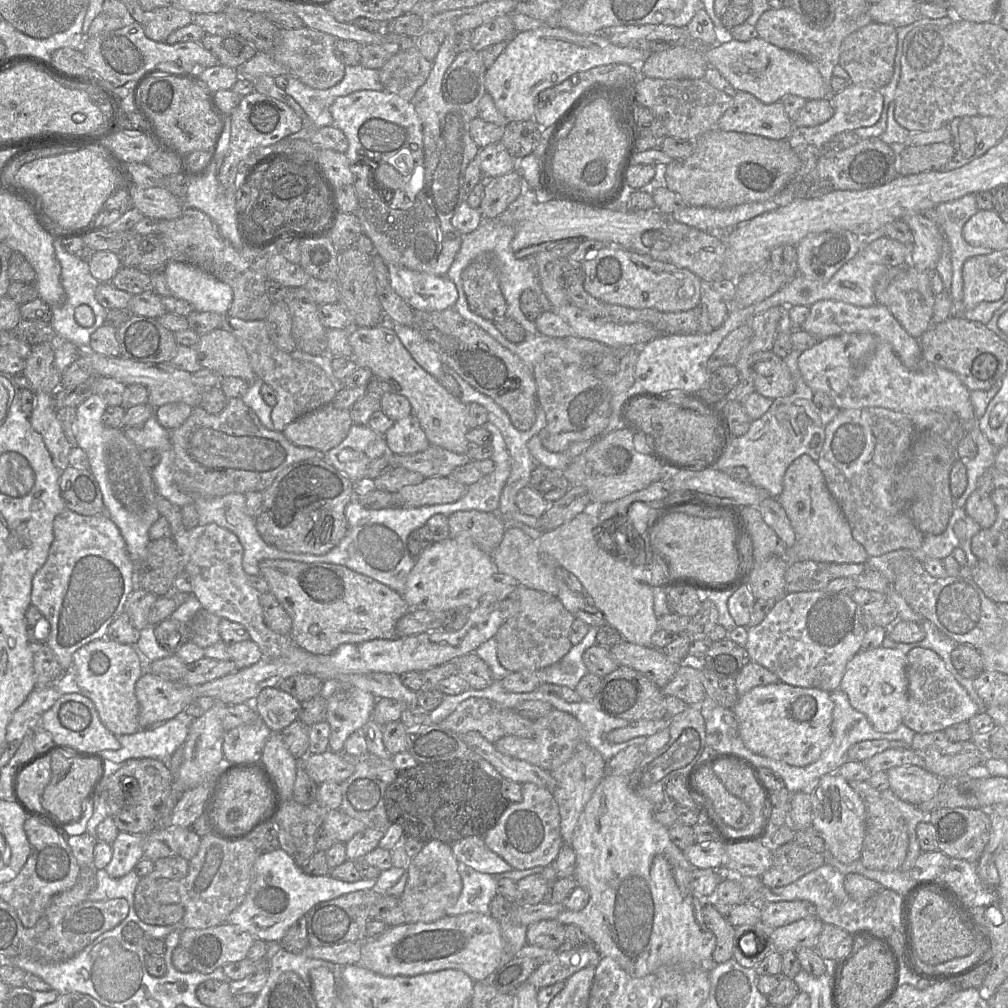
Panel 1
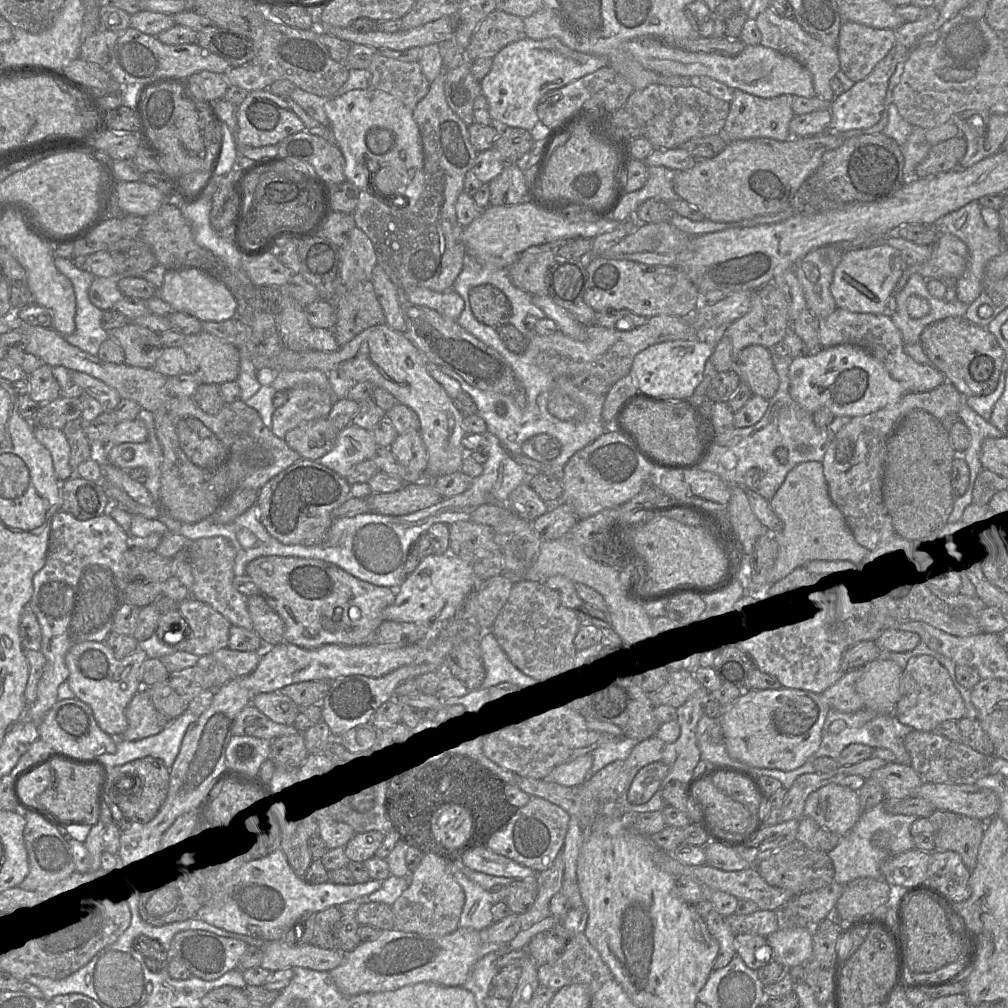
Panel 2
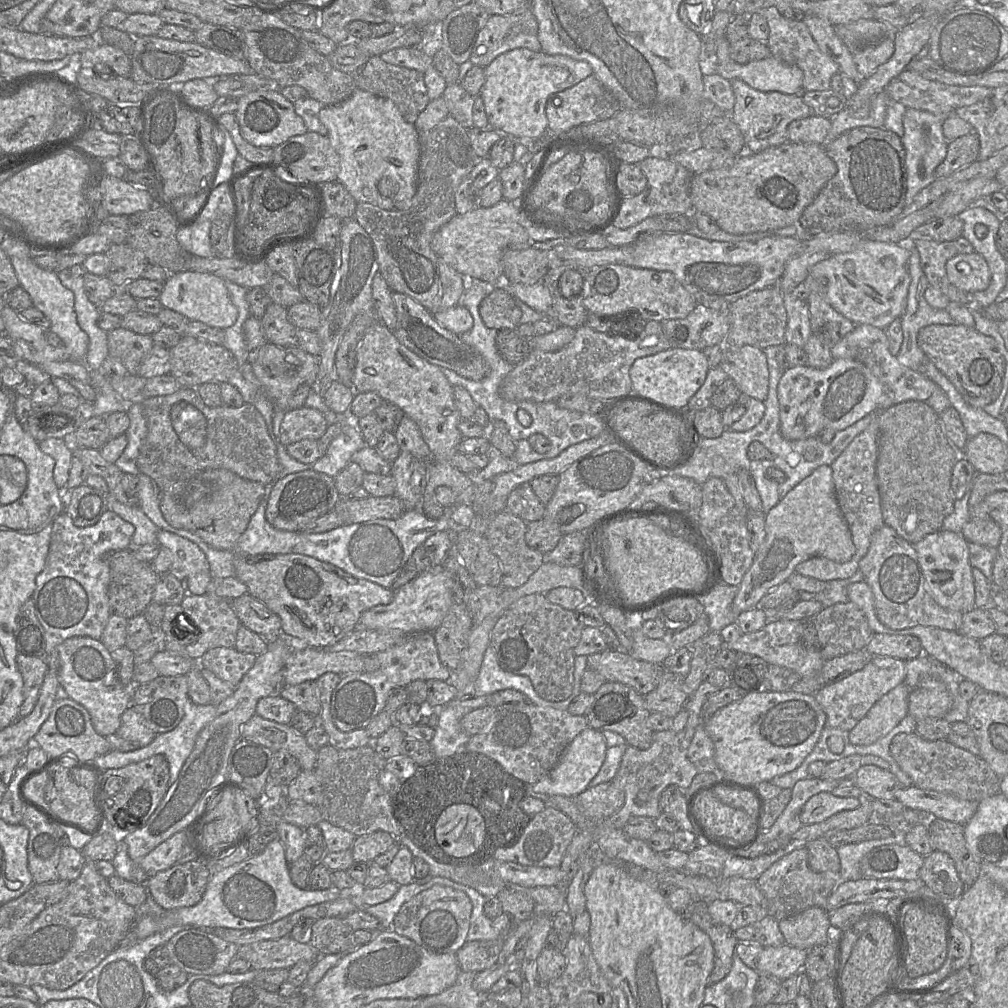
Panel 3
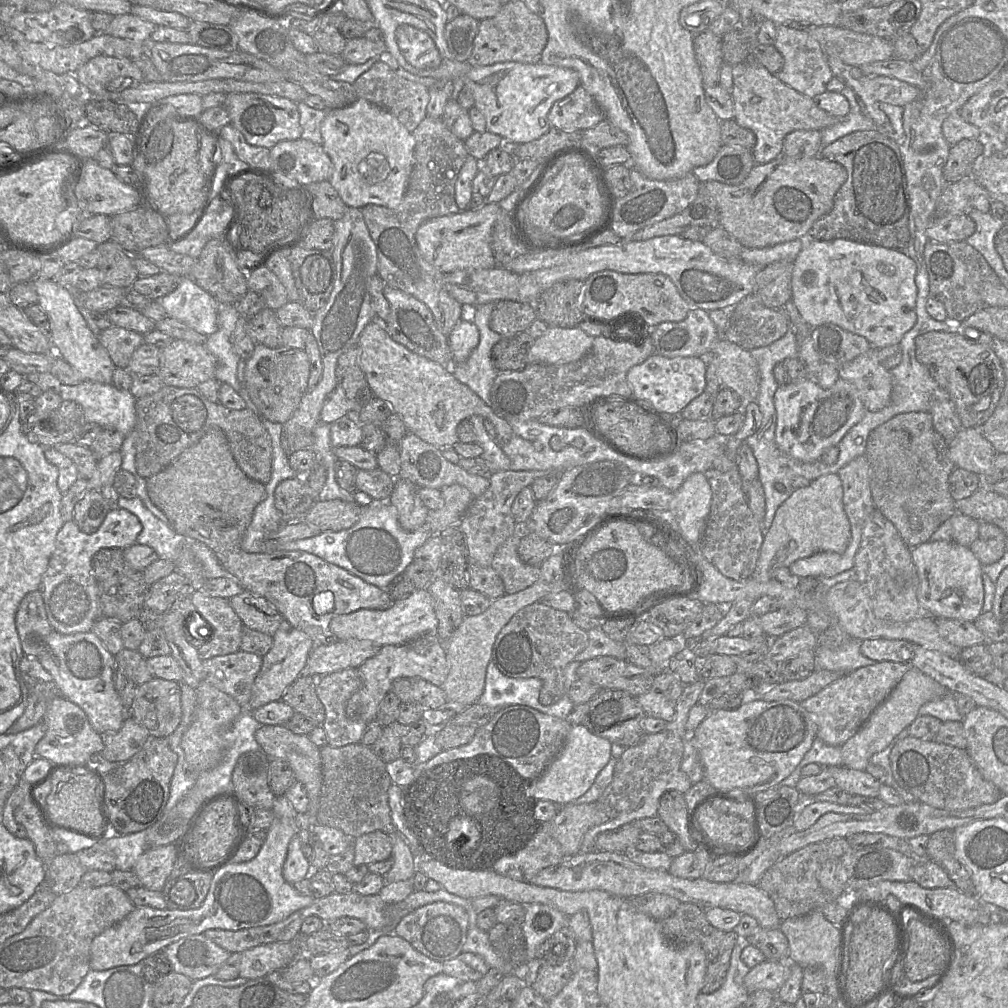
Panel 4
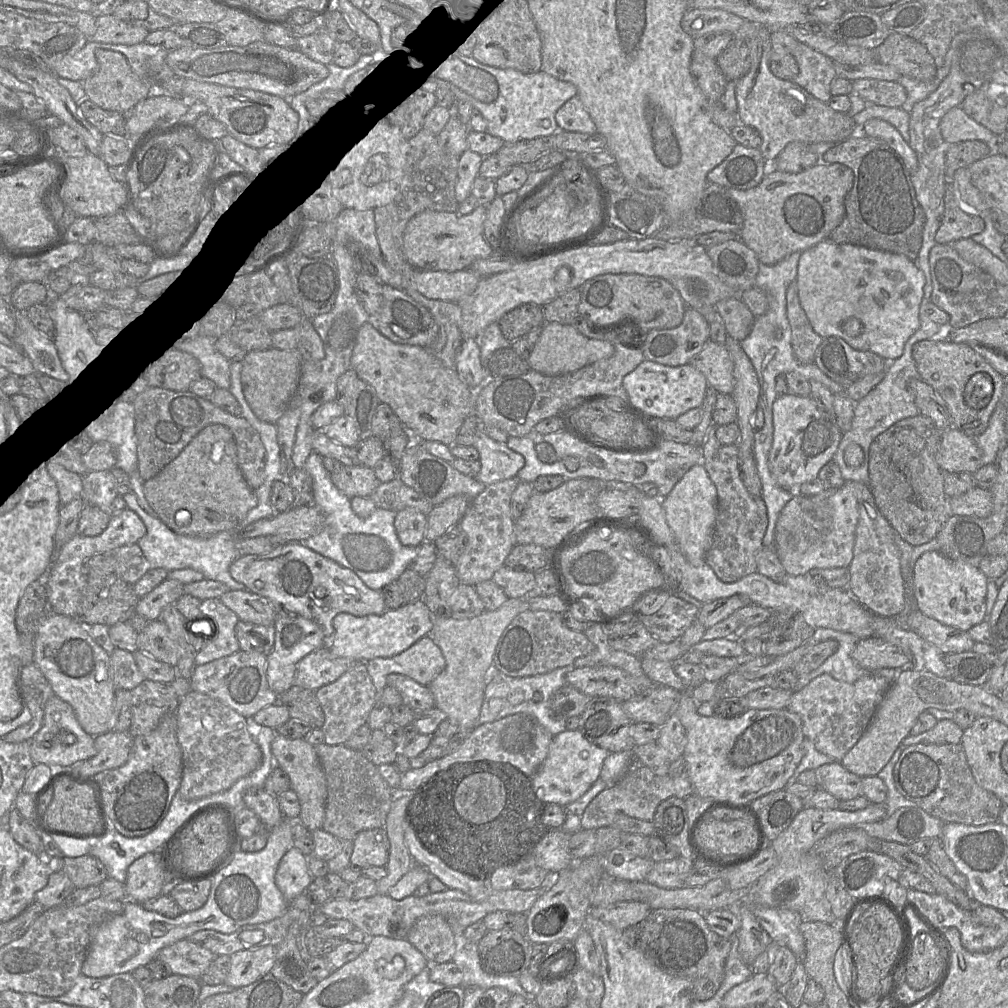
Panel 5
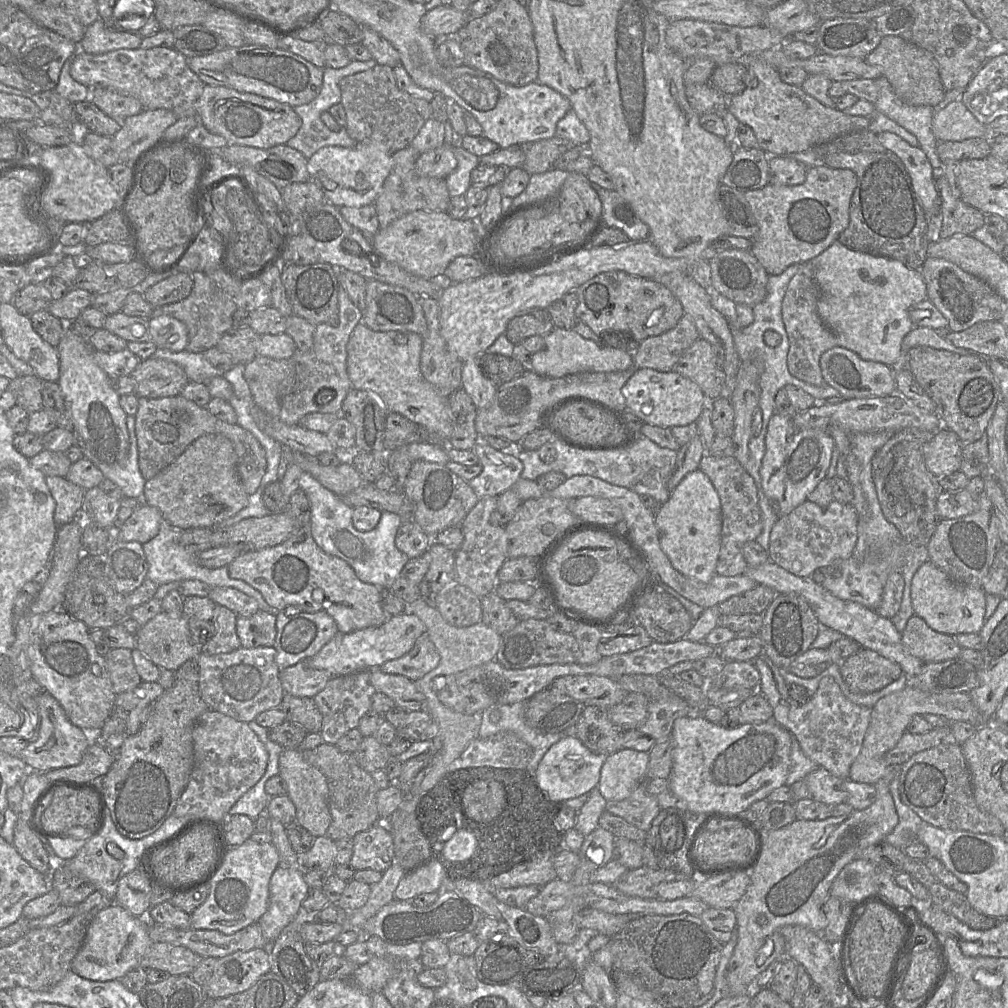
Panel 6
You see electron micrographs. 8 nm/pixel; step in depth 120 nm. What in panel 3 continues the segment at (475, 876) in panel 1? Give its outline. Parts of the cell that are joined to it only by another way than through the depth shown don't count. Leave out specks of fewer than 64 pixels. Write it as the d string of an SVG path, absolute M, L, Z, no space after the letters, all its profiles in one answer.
M458 883L458 889L463 891L471 900L472 912L470 926L466 942L495 940L500 937L499 932L492 926L492 920L484 914L486 897L477 890L464 884Z

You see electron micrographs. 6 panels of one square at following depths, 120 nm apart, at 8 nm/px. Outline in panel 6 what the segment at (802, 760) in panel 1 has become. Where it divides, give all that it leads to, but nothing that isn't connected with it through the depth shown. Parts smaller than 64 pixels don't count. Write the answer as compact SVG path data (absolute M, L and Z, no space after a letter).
M694 714L677 718L671 737L674 750L669 790L679 799L681 806L692 813L704 813L704 818L739 817L752 803L766 799L774 789L785 784L791 763L792 734L774 720L728 729L708 721L701 714Z

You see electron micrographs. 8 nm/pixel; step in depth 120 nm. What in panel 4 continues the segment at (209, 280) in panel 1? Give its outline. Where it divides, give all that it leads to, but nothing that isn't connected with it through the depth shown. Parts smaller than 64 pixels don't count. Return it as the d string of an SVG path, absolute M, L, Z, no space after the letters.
M183 276L178 287L159 300L169 318L177 319L200 334L209 336L218 329L219 303L190 276Z

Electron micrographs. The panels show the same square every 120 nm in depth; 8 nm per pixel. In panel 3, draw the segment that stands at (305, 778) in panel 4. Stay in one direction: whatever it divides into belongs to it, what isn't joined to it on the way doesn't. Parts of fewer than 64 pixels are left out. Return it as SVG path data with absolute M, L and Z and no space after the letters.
M254 714L241 727L241 739L261 744L272 752L286 751L294 756L302 770L314 770L317 752L307 743L305 735L296 732L290 725L262 718Z

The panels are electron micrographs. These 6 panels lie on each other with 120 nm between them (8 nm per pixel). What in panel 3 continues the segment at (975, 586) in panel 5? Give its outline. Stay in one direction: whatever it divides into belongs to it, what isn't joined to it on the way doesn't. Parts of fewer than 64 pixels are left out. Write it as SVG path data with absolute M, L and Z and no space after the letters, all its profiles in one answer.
M942 529L914 544L927 592L941 607L962 613L975 608L975 586L968 542L962 534Z

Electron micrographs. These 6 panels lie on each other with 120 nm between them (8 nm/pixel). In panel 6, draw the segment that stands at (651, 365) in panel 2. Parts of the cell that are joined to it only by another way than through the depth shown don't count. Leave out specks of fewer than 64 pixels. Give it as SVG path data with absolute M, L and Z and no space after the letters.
M650 368L637 369L623 385L622 394L626 410L644 424L662 428L686 426L697 422L702 410L708 404L701 388L690 379L674 372L660 372Z

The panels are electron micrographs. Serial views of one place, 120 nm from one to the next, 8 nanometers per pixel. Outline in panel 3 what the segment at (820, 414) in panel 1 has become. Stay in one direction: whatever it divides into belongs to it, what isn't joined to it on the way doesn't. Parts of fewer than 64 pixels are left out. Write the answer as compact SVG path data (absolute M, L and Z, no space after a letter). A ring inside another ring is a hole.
M783 345L763 349L769 369L769 386L767 398L763 401L765 413L759 424L745 432L726 429L718 438L694 440L678 466L661 472L689 478L702 485L712 477L723 478L728 474L737 473L740 469L746 469L755 481L756 489L762 501L762 512L766 515L782 497L808 477L816 468L822 465L832 465L854 438L868 427L874 414L869 414L846 429L836 432L829 443L822 443L817 437L801 440L785 439L780 432L780 412L777 396L778 383L784 373L776 360L780 348L783 348ZM770 468L776 469L770 470L772 471L770 477L773 480L766 476L766 472Z

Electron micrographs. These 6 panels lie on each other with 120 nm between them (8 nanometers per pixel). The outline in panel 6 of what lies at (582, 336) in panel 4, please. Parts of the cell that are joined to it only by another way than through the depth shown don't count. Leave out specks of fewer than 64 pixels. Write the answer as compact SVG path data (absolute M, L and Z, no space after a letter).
M554 328L544 336L543 348L534 353L531 358L531 370L536 374L561 378L568 375L585 372L619 372L629 369L633 364L632 353L627 349L612 347L615 339L609 337L606 345L599 345L592 340L585 339L571 329Z

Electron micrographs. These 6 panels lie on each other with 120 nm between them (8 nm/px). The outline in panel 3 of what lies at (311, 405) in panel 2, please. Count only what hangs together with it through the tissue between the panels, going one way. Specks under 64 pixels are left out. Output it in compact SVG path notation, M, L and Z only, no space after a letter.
M303 406L285 411L280 426L280 442L284 446L309 439L318 441L325 434L327 421L316 409Z

